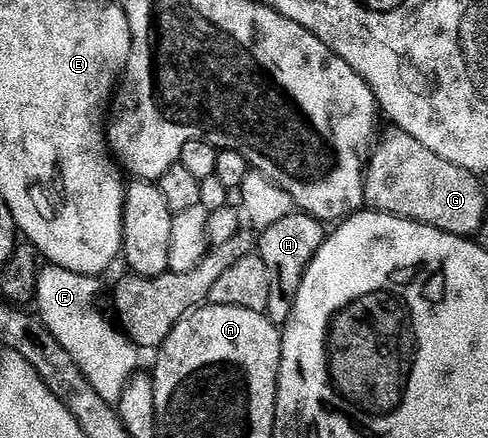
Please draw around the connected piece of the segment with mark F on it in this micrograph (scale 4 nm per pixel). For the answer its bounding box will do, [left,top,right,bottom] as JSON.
[35,265,139,405]

